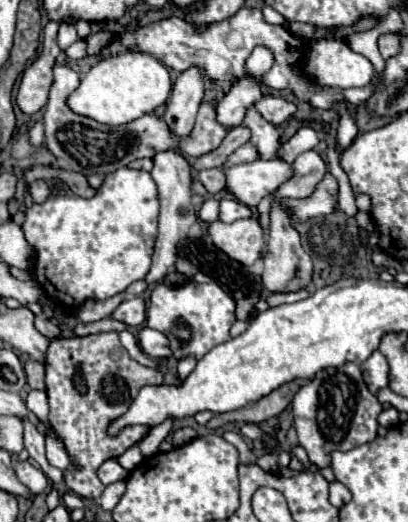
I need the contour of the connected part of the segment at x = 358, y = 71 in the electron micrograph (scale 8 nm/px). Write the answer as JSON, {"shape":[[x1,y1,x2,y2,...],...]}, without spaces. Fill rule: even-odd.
{"shape":[[317,39,317,41,311,41,311,45,309,45,309,51,307,51,305,61,303,61,303,73,309,79,313,79,321,85,347,89,347,87,365,87,365,85,369,85,373,75,375,75,375,69,373,69,369,59,365,59,363,55,351,51,345,41]]}

